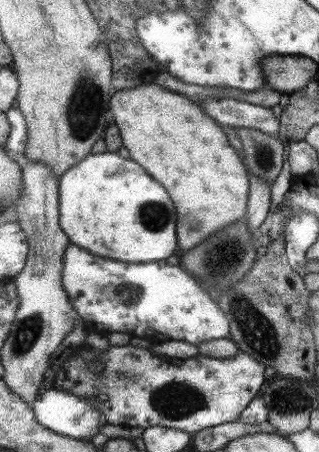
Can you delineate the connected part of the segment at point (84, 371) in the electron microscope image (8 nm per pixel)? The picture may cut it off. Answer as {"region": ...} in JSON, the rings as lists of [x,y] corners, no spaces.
{"region":[[[130,343],[124,346],[110,345],[108,350],[78,350],[78,353],[74,353],[74,357],[70,357],[70,361],[66,361],[55,374],[54,386],[56,389],[66,389],[68,393],[74,393],[76,397],[82,397],[86,401],[98,399],[98,411],[102,411],[110,425],[142,427],[144,430],[162,426],[194,435],[204,429],[236,421],[254,397],[261,393],[264,381],[268,381],[264,375],[264,369],[267,368],[244,351],[238,351],[230,359],[202,357],[200,353],[196,356],[182,360],[154,354],[149,349],[135,347]]]}

